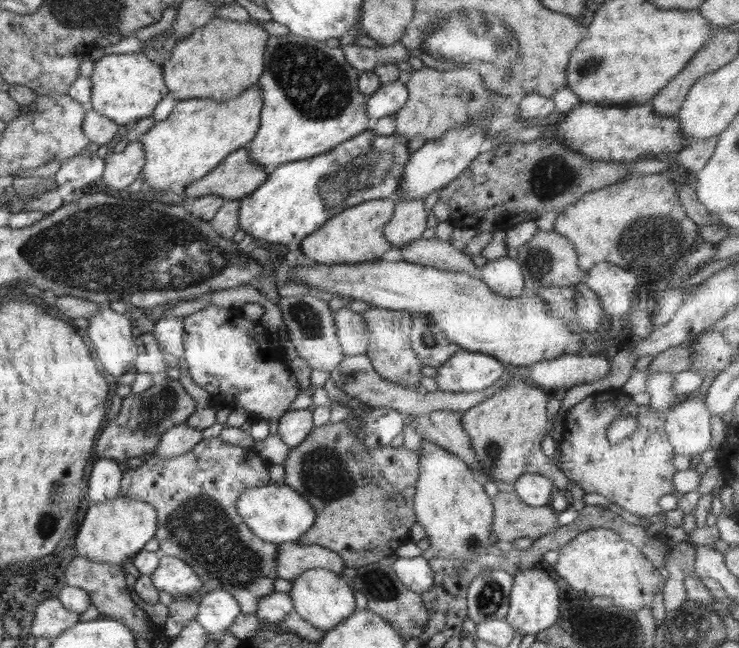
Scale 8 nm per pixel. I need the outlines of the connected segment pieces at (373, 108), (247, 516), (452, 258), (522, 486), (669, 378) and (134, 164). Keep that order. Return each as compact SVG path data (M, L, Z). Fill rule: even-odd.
M399 80L383 84L367 98L366 117L377 122L383 117L395 115L408 102L408 95L406 85Z
M270 482L243 492L235 504L237 513L242 517L244 524L262 540L277 545L299 538L314 524L316 511L313 506L288 485L277 485Z
M423 237L416 242L402 246L400 254L406 262L431 266L442 270L464 271L466 274L479 278L480 269L472 259L457 250L448 241L439 241L437 238L425 240Z
M523 474L510 487L528 506L550 505L551 490L555 484L542 474Z
M646 370L646 391L650 394L649 407L656 412L665 413L674 404L674 400L680 400L678 396L672 392L672 383L676 374L666 371L658 371L648 373Z
M138 141L129 142L122 152L110 151L105 159L105 170L101 179L108 189L127 189L139 178L144 169L144 161L144 146Z

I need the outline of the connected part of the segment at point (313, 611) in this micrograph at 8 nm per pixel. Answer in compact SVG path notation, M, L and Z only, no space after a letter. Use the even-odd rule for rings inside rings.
M320 567L305 570L298 578L294 578L292 590L288 594L294 603L294 612L310 625L324 631L334 629L334 626L346 621L357 609L356 592L342 575Z

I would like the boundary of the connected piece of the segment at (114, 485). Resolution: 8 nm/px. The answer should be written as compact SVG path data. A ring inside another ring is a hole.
M98 458L93 464L88 481L88 497L91 502L99 503L120 496L123 472L120 464L109 458Z

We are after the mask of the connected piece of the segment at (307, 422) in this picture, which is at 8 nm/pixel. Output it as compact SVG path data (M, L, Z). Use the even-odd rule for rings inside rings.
M310 407L287 411L279 418L278 436L289 447L298 446L315 428Z

